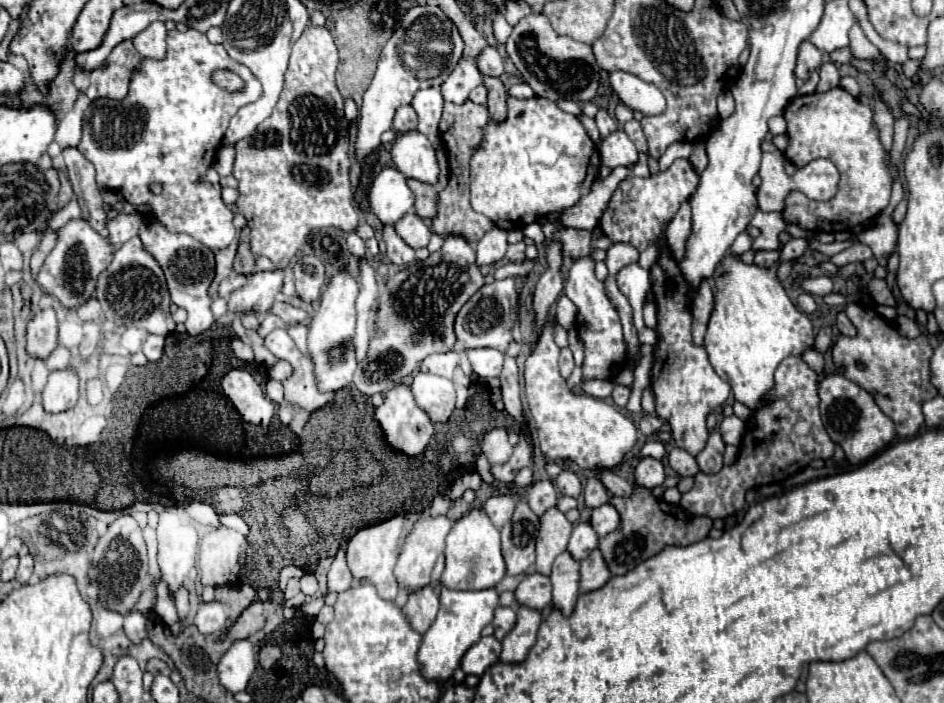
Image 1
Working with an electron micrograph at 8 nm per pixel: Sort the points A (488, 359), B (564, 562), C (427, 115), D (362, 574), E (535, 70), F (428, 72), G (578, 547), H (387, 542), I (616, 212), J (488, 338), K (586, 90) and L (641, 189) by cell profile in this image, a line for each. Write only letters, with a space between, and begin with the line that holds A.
A
B
C
D H
E K
F
G
I L
J

